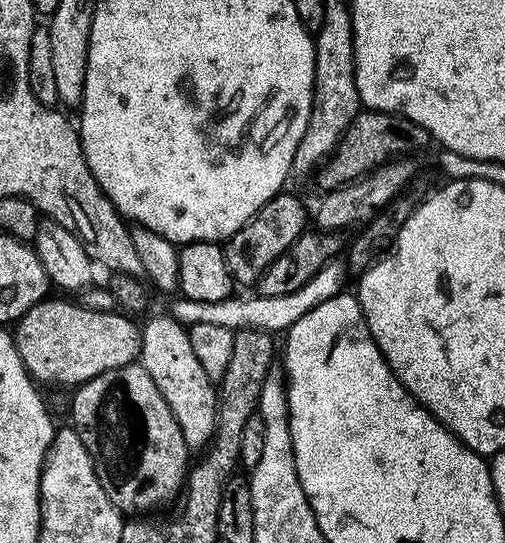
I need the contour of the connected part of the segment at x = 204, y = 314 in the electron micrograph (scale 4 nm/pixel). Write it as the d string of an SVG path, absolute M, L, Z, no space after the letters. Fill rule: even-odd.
M330 262L322 269L318 269L318 273L314 273L314 277L310 277L310 281L306 281L306 285L302 285L302 289L294 289L294 293L286 293L286 297L266 297L257 294L256 299L229 297L217 303L176 297L172 307L170 307L170 314L187 328L199 323L213 323L233 329L253 327L269 333L277 333L276 331L284 333L289 327L295 325L302 316L310 313L310 309L322 305L322 301L330 301L330 297L341 294L345 290L344 271L346 272L346 267L343 262Z

